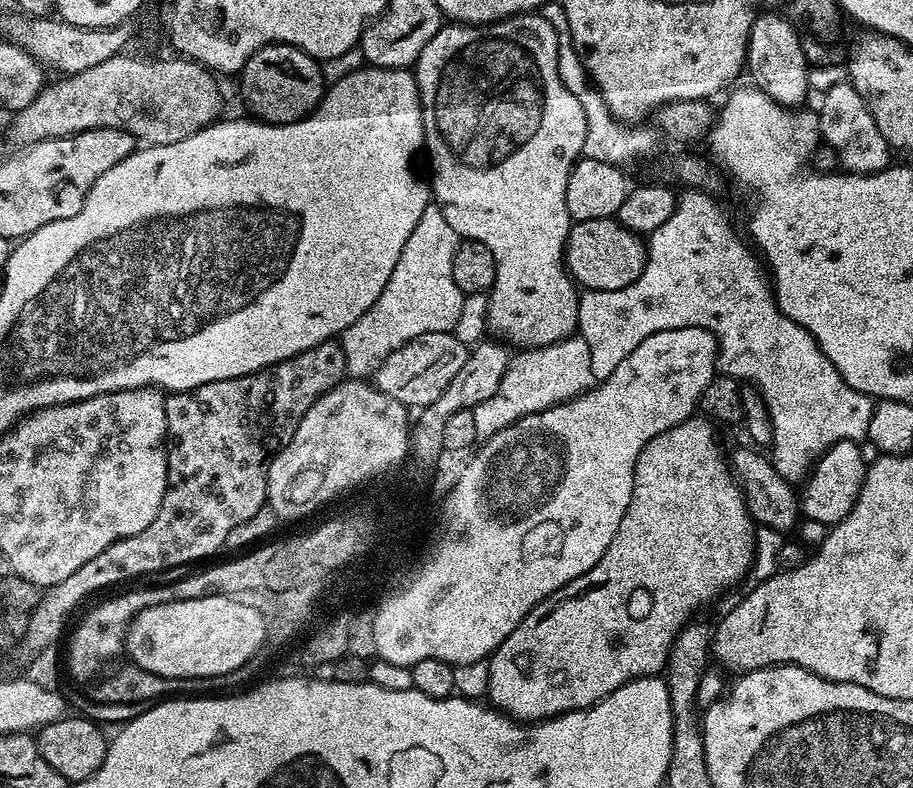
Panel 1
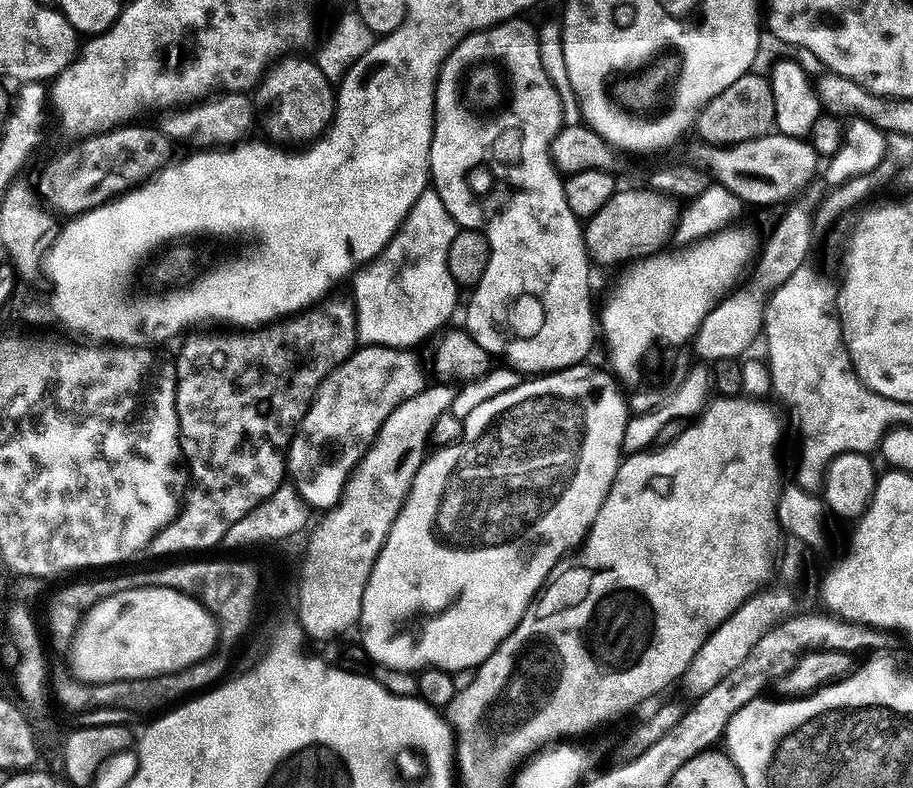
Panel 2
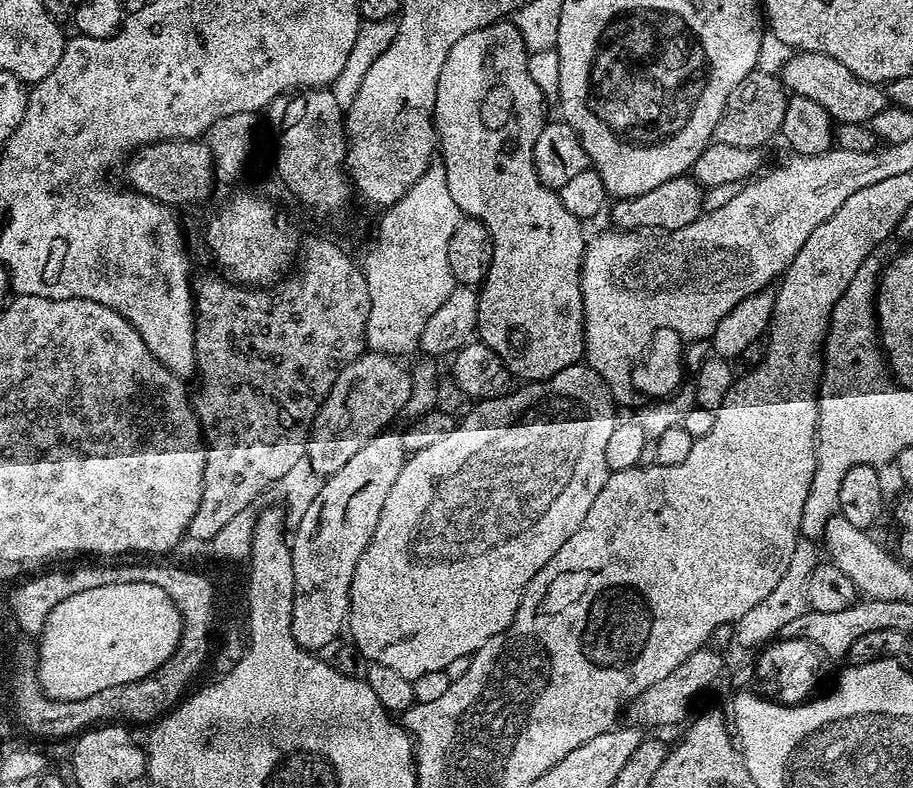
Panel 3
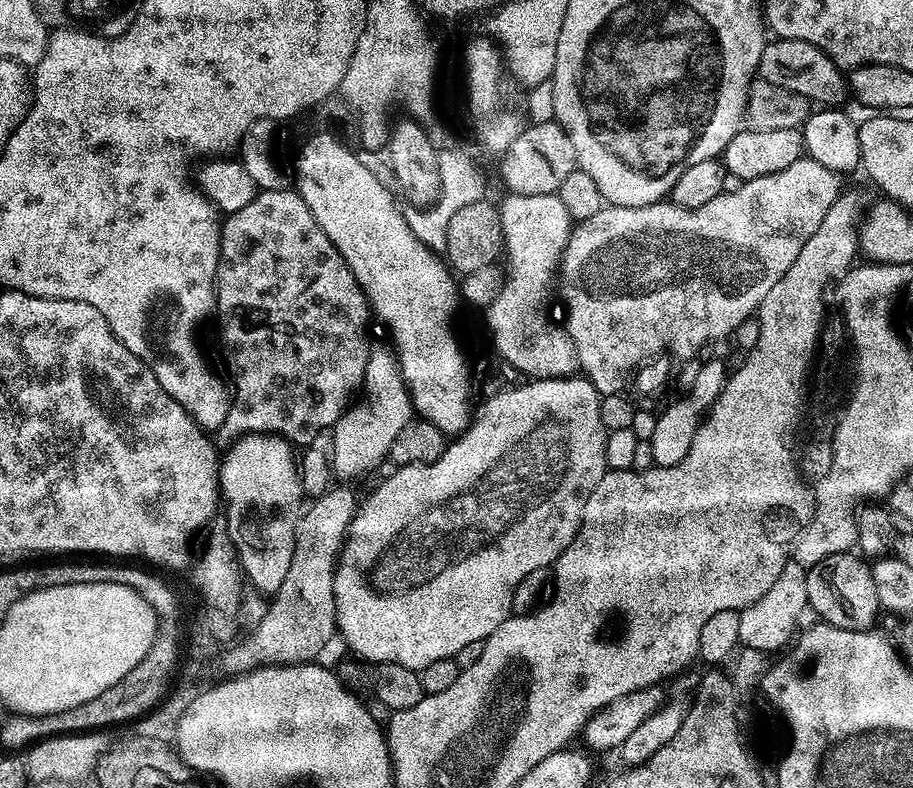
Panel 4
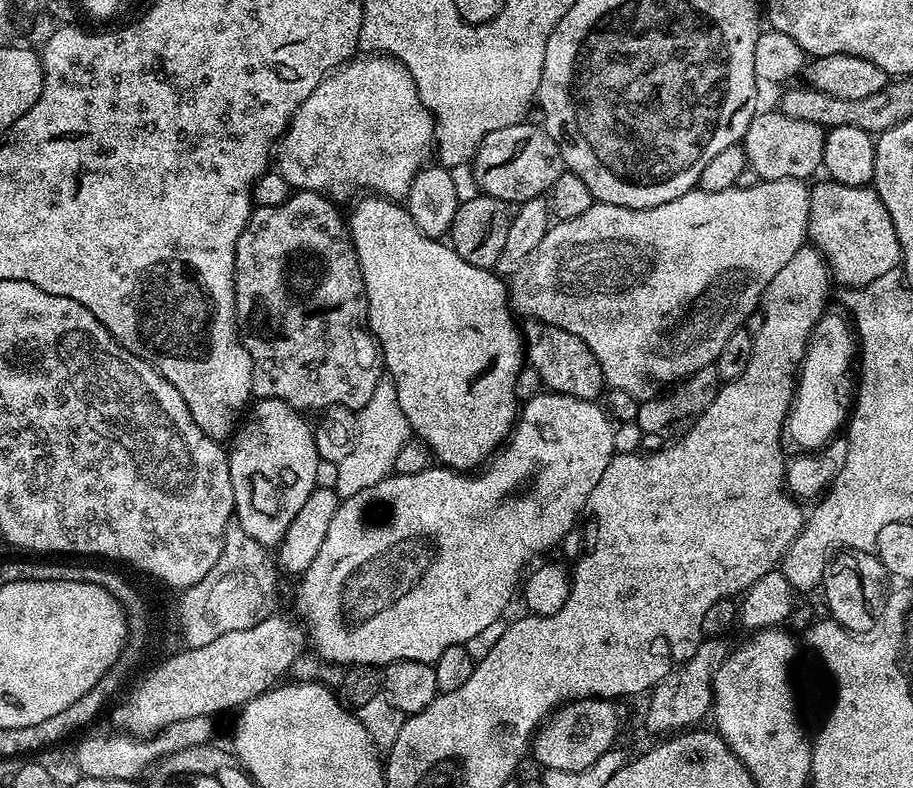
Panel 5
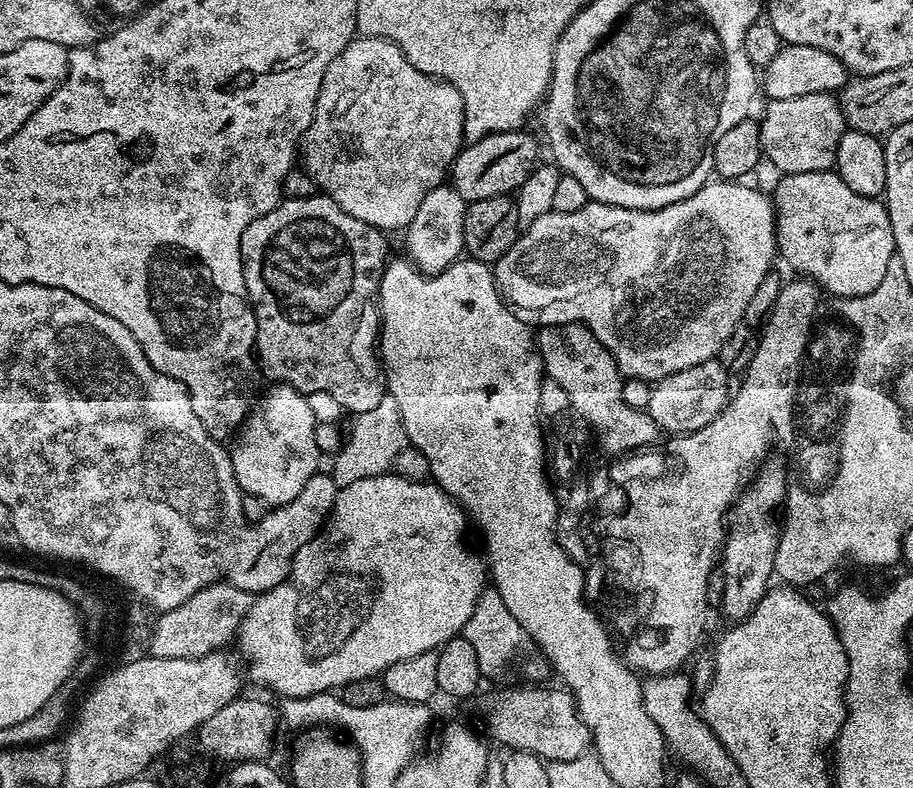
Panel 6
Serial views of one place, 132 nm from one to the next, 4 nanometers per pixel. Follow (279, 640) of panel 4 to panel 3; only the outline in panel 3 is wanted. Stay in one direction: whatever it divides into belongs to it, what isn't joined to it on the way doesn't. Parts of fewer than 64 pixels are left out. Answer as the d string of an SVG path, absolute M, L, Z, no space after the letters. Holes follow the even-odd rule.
M385 430L377 434L369 444L362 446L342 470L323 481L318 496L307 507L306 514L294 525L296 537L291 537L292 561L294 562L294 610L292 611L292 633L300 648L317 650L333 641L345 631L350 606L350 586L354 582L354 566L366 550L370 538L380 521L386 506L386 494L398 479L406 453L399 431Z

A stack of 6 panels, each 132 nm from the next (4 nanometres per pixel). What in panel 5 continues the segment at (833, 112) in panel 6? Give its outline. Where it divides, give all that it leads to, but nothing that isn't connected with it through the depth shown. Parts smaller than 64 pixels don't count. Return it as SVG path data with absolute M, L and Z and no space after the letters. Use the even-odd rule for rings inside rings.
M779 110L761 111L753 116L746 130L742 147L748 159L748 168L757 172L760 180L802 180L807 181L817 171L821 171L824 163L825 129L819 128L814 122L804 122L802 118L790 118Z

